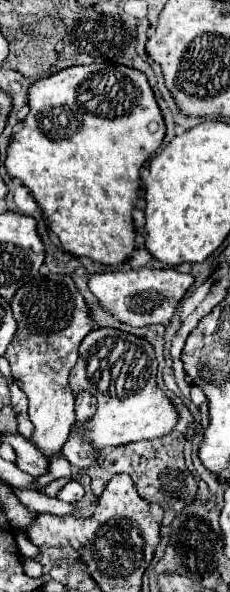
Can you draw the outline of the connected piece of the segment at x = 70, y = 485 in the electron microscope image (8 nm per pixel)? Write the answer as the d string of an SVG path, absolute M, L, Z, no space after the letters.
M76 479L68 481L68 483L60 489L60 493L58 493L58 499L64 501L64 503L76 503L76 501L80 501L82 497L84 497L84 487L82 487Z

